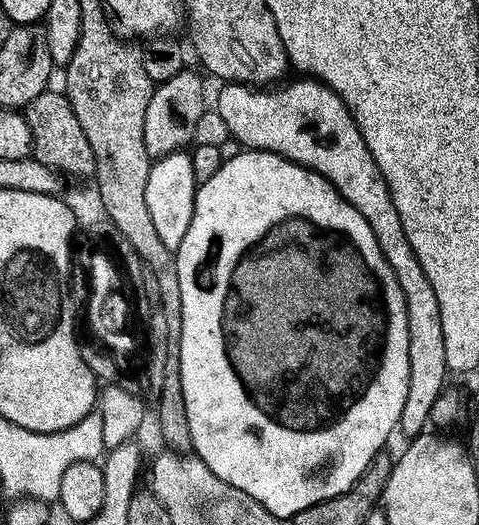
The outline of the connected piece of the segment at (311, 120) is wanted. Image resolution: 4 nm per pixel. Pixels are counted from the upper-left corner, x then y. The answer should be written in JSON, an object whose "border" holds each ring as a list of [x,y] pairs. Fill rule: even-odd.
{"border":[[[298,79],[302,80],[269,90],[248,84],[223,83],[216,111],[224,118],[231,137],[237,139],[243,149],[275,152],[285,160],[319,172],[348,203],[360,210],[364,222],[372,226],[372,234],[376,234],[376,242],[380,242],[380,250],[392,266],[406,299],[408,398],[404,398],[398,428],[406,438],[413,438],[425,429],[422,427],[430,424],[432,406],[436,406],[436,398],[447,387],[440,302],[436,302],[436,290],[432,290],[432,282],[428,282],[428,274],[424,274],[424,266],[420,266],[416,250],[412,250],[412,242],[408,242],[408,234],[404,234],[404,222],[400,222],[400,214],[396,214],[396,202],[390,200],[384,174],[380,174],[380,166],[376,166],[376,158],[372,158],[348,106],[321,80]]]}

